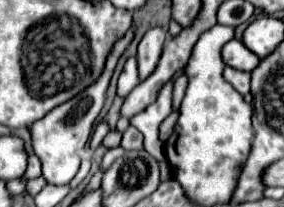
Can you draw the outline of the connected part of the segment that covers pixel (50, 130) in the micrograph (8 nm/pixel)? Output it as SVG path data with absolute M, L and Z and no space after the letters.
M131 26L123 36L119 36L105 60L105 68L101 72L101 76L87 86L83 92L79 92L75 98L63 102L61 106L57 106L55 110L51 110L45 118L41 118L39 122L35 122L31 126L31 136L33 136L33 150L35 154L41 158L43 164L43 176L47 178L49 184L69 184L71 178L77 174L79 164L81 164L81 150L85 148L91 130L93 130L93 122L99 116L103 102L105 102L105 92L109 86L109 80L113 76L113 70L117 66L117 60L121 58L121 54L125 52L125 48L129 46L129 42L135 36L135 28Z

